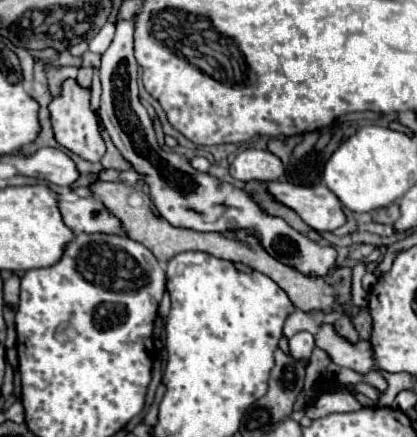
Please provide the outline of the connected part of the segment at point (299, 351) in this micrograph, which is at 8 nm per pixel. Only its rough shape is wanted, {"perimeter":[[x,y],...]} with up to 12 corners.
{"perimeter":[[305,330],[289,338],[291,356],[307,360],[313,350],[313,334]]}

